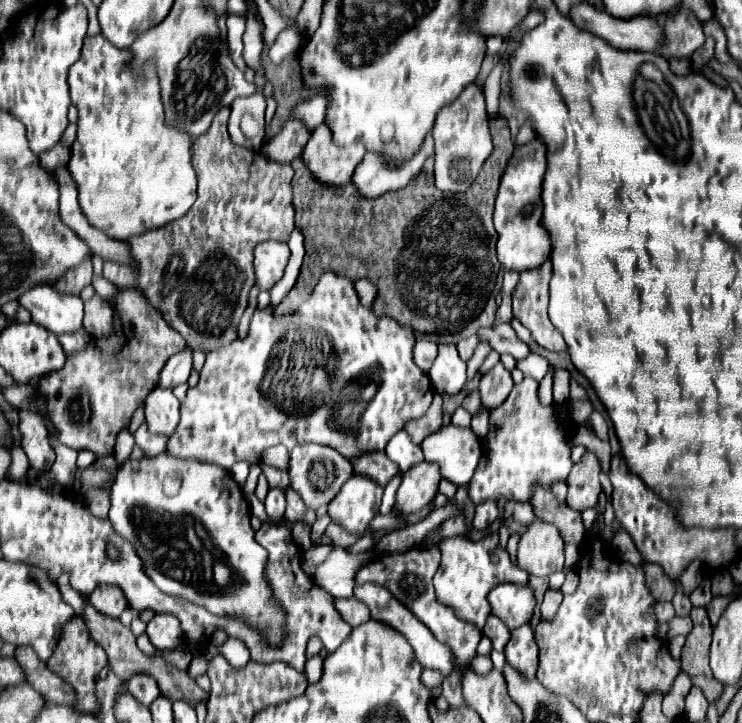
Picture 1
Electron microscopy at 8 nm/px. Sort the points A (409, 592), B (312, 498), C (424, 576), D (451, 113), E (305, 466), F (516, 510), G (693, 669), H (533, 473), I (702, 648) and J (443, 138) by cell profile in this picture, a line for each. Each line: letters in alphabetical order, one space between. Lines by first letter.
A C
B E
D J
F
G I
H

